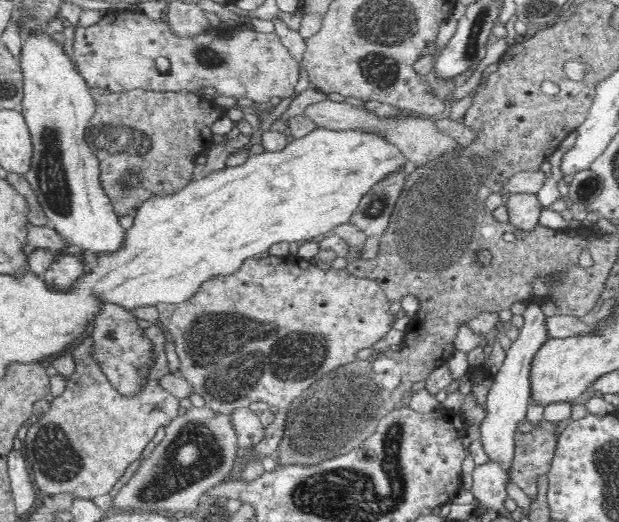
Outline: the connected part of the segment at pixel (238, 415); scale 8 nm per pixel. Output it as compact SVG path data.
M242 403L242 407L231 412L230 421L236 431L238 447L250 448L262 440L264 431L259 416L251 411L248 405Z

